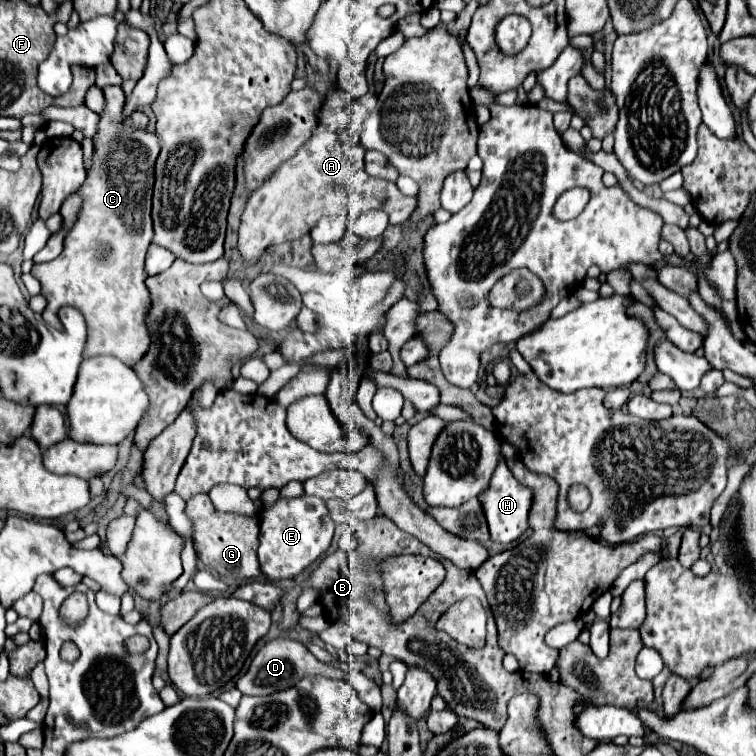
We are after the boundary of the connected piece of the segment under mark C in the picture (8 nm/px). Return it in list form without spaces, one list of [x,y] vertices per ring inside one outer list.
[[[104,87],[104,111],[100,113],[98,131],[94,135],[94,153],[92,153],[92,167],[84,185],[78,189],[82,197],[82,207],[76,215],[72,229],[64,237],[64,251],[48,263],[40,263],[32,267],[32,275],[42,285],[42,295],[48,299],[48,307],[44,309],[42,317],[48,325],[62,329],[58,321],[58,309],[64,305],[72,305],[80,309],[88,323],[88,339],[84,347],[84,357],[94,355],[112,355],[134,367],[150,347],[150,333],[146,325],[148,311],[152,307],[150,291],[146,287],[146,271],[144,271],[144,257],[146,249],[152,241],[152,187],[154,187],[154,161],[160,153],[160,143],[154,133],[140,131],[134,127],[124,125],[122,107],[124,107],[124,93],[122,87]]]

